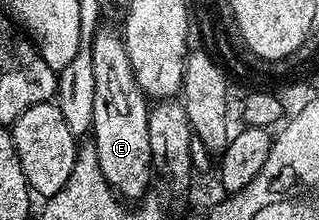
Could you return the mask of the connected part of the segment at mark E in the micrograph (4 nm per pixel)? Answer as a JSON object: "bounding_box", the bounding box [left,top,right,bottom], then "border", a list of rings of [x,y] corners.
{"bounding_box":[91,24,155,200],"border":[[[109,24],[102,25],[93,37],[95,112],[91,141],[97,153],[99,168],[114,194],[125,200],[141,200],[146,197],[145,189],[149,181],[155,178],[148,136],[151,102],[135,80],[122,33],[112,28]]]}

